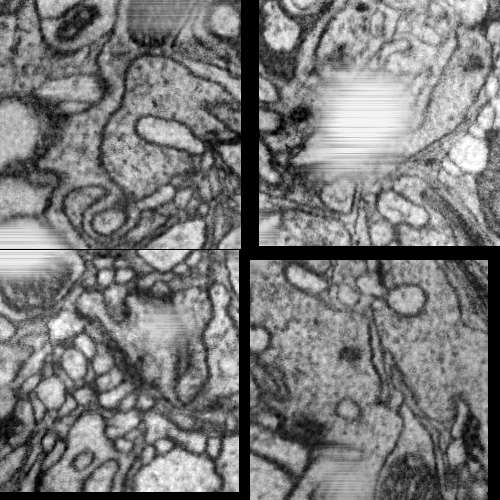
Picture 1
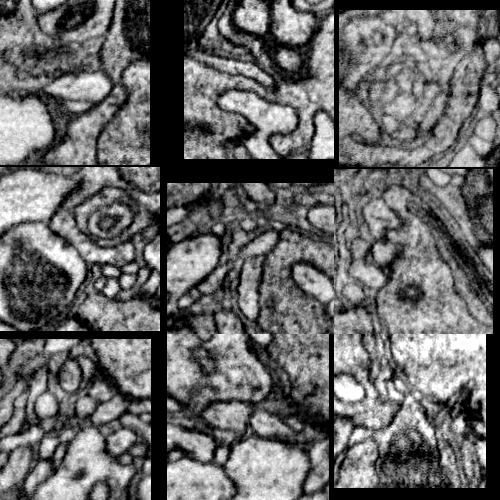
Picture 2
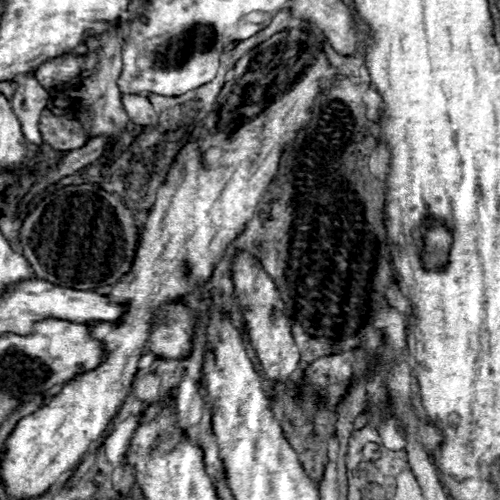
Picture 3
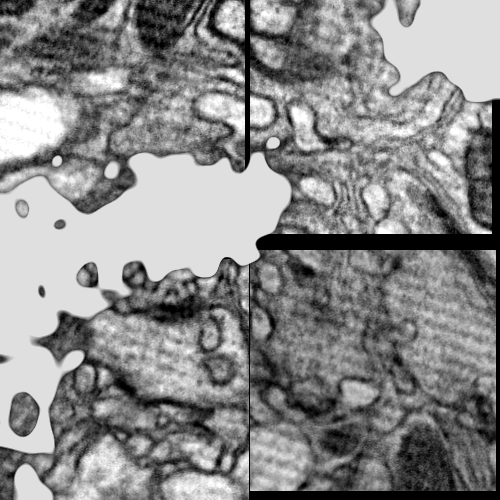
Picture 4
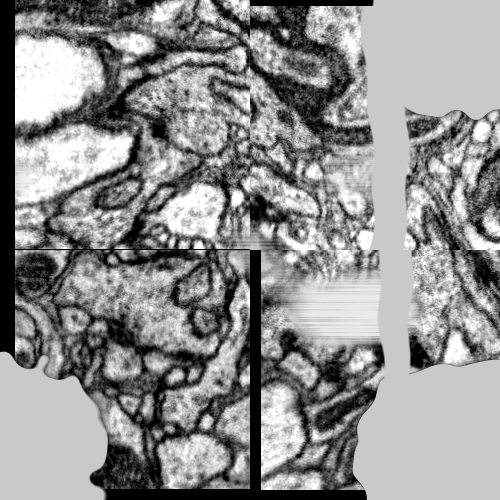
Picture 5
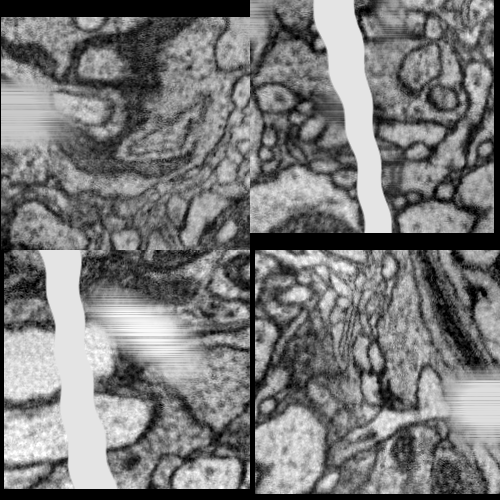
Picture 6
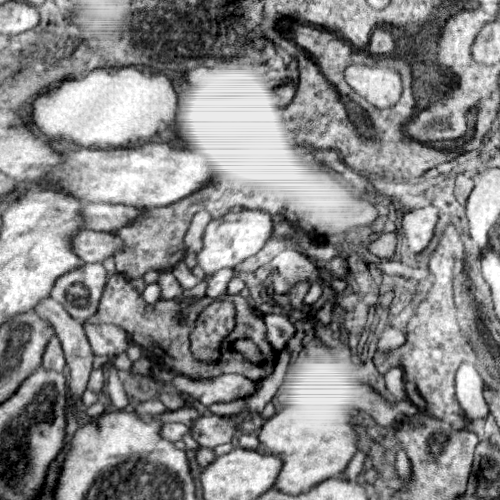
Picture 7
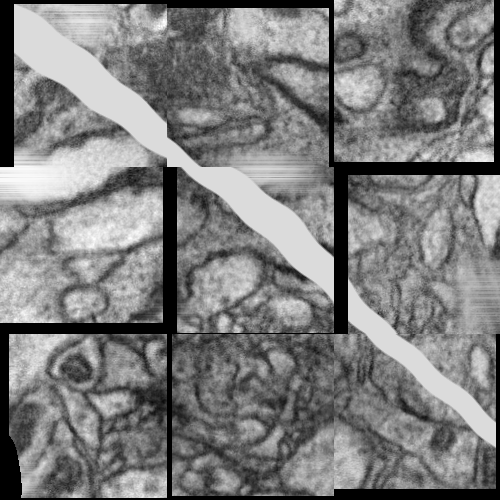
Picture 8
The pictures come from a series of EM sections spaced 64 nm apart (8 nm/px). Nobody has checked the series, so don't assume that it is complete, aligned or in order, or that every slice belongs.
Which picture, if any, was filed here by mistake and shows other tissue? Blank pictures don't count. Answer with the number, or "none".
3

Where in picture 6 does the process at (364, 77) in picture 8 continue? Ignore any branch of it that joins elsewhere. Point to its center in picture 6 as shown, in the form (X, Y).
(90, 110)

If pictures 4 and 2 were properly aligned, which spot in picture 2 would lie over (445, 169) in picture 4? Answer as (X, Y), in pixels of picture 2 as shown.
(445, 187)

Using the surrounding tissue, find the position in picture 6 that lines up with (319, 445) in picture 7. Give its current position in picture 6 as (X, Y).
(304, 454)

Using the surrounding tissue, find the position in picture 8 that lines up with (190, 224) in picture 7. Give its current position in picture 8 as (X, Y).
(157, 264)

